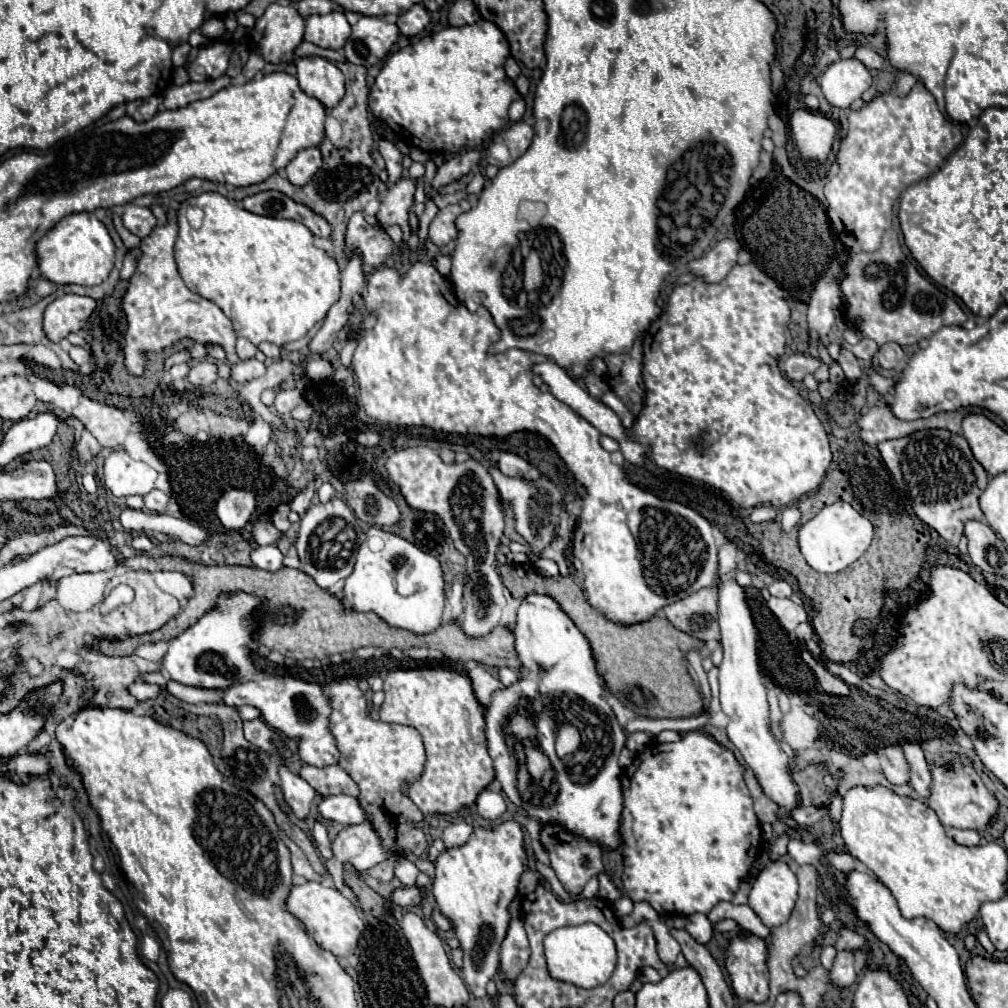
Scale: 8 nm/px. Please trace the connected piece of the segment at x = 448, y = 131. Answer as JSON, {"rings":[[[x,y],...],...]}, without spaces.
{"rings":[[[479,20],[463,28],[449,26],[387,56],[383,68],[379,70],[371,86],[369,110],[373,112],[373,116],[387,122],[397,134],[401,134],[401,140],[407,146],[443,154],[455,154],[459,150],[477,148],[509,124],[507,110],[509,104],[517,98],[517,88],[503,70],[507,56],[507,38],[501,36],[501,30],[493,26],[493,22]]]}

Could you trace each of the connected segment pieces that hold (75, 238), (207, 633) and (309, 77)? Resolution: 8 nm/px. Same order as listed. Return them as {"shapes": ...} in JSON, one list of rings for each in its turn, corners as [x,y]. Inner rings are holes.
{"shapes":[[[[79,212],[65,216],[51,230],[47,230],[37,240],[35,254],[37,254],[37,270],[45,280],[53,284],[95,286],[107,280],[111,272],[115,260],[115,246],[107,228],[103,226],[103,222],[95,218],[93,212]]],[[[245,592],[221,596],[215,610],[207,612],[197,624],[169,640],[169,650],[161,662],[161,670],[167,672],[175,682],[187,686],[231,686],[233,682],[249,680],[255,666],[247,644],[253,640],[257,630],[253,610],[259,604],[261,600],[257,596]]],[[[303,56],[295,60],[297,80],[305,94],[317,98],[325,108],[337,106],[345,94],[345,78],[341,70],[321,58],[321,56]]]]}

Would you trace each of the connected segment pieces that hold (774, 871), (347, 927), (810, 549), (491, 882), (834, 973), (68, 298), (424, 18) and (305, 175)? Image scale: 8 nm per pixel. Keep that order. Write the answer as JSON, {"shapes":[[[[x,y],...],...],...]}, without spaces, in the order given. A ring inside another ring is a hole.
{"shapes":[[[[783,862],[767,864],[755,878],[749,906],[769,928],[781,926],[789,920],[797,900],[797,878]]],[[[305,882],[305,884],[293,886],[285,900],[285,908],[289,914],[293,914],[297,920],[305,924],[305,930],[309,932],[309,936],[313,936],[313,940],[321,948],[333,952],[335,956],[351,954],[357,948],[361,930],[365,930],[365,924],[357,916],[355,906],[337,888],[329,888],[319,882]]],[[[835,502],[825,506],[813,520],[799,530],[799,546],[811,568],[817,572],[839,572],[851,566],[871,544],[873,526],[851,504]]],[[[509,820],[497,828],[475,828],[471,838],[459,846],[445,850],[435,860],[433,896],[443,916],[455,924],[455,934],[463,948],[463,980],[477,998],[487,996],[485,986],[499,968],[499,946],[509,924],[507,906],[517,894],[517,884],[527,868],[527,852],[523,850],[523,832],[519,822]]],[[[837,952],[835,962],[829,970],[829,980],[833,986],[837,988],[845,988],[851,986],[857,980],[857,972],[855,972],[855,956],[853,952]]],[[[65,294],[55,298],[43,314],[43,330],[51,342],[63,340],[71,332],[79,332],[91,312],[95,310],[95,300],[89,296]]],[[[413,4],[407,12],[399,14],[397,28],[403,36],[417,36],[429,24],[429,12],[421,4]]],[[[307,148],[307,150],[301,150],[285,168],[287,172],[287,180],[293,184],[293,186],[305,186],[315,174],[317,170],[321,168],[323,160],[321,160],[321,154],[319,154],[319,148]]]]}

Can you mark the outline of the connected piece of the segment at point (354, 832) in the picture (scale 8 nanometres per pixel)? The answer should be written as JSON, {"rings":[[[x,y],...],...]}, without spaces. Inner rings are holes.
{"rings":[[[357,824],[343,828],[331,844],[335,858],[341,864],[353,864],[359,872],[371,870],[393,854],[383,846],[379,834],[371,824]]]}

